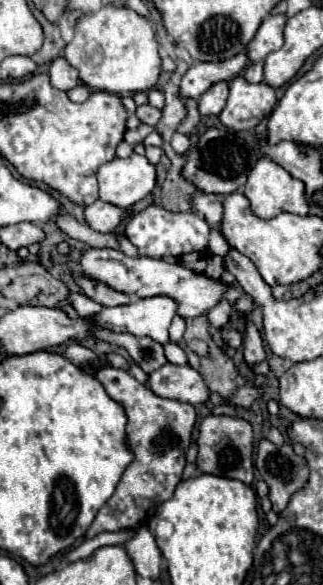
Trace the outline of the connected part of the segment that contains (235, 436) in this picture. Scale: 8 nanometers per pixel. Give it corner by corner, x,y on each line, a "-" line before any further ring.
207,415
199,427
201,435
197,439
199,457
197,467
203,473
213,473
229,479
243,481
247,485
253,483
253,429
245,419
229,417
229,415

